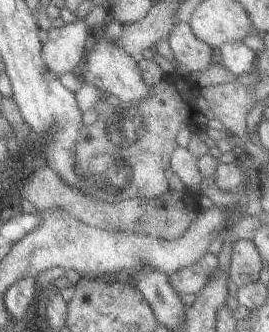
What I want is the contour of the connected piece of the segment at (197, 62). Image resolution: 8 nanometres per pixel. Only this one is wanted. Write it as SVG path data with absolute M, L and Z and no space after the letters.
M187 22L176 23L168 34L176 64L189 72L205 70L213 63L213 48L193 34Z

